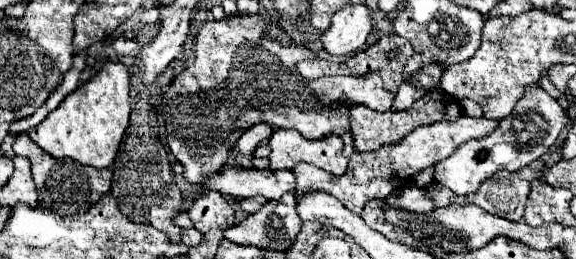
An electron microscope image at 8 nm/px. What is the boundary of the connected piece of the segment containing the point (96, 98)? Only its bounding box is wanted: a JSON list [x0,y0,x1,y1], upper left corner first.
[29,62,129,170]

